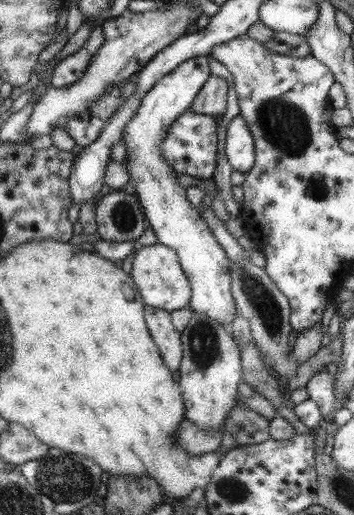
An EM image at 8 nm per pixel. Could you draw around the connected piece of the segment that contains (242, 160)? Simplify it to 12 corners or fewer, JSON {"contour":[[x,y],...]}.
{"contour":[[241,117],[229,121],[224,154],[231,169],[246,174],[255,142]]}

